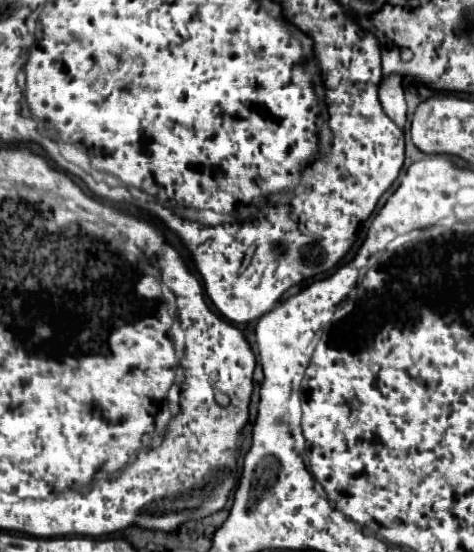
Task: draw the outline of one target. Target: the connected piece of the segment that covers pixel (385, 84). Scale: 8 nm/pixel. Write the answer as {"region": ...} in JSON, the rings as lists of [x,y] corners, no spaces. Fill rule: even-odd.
{"region":[[[391,75],[391,77],[385,77],[381,81],[379,99],[381,99],[381,105],[383,105],[385,113],[403,129],[403,125],[407,121],[407,117],[405,117],[407,105],[405,105],[405,95],[403,95],[399,75]]]}

